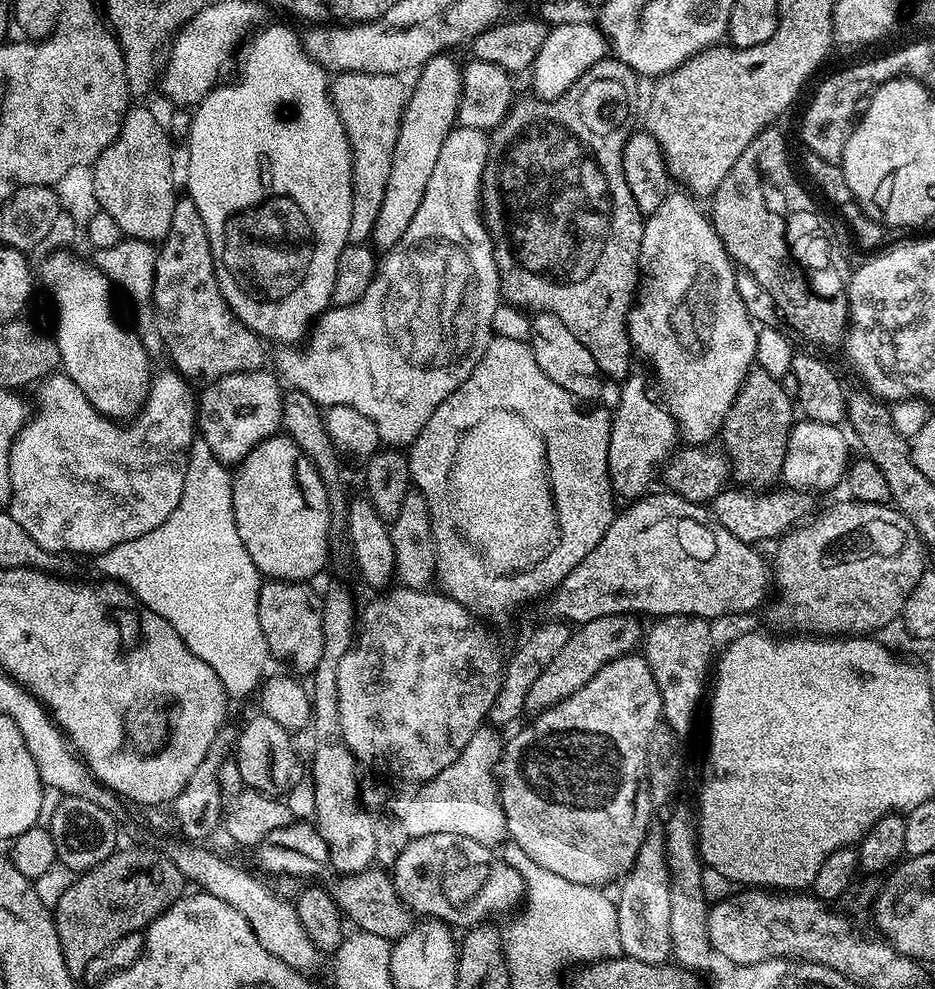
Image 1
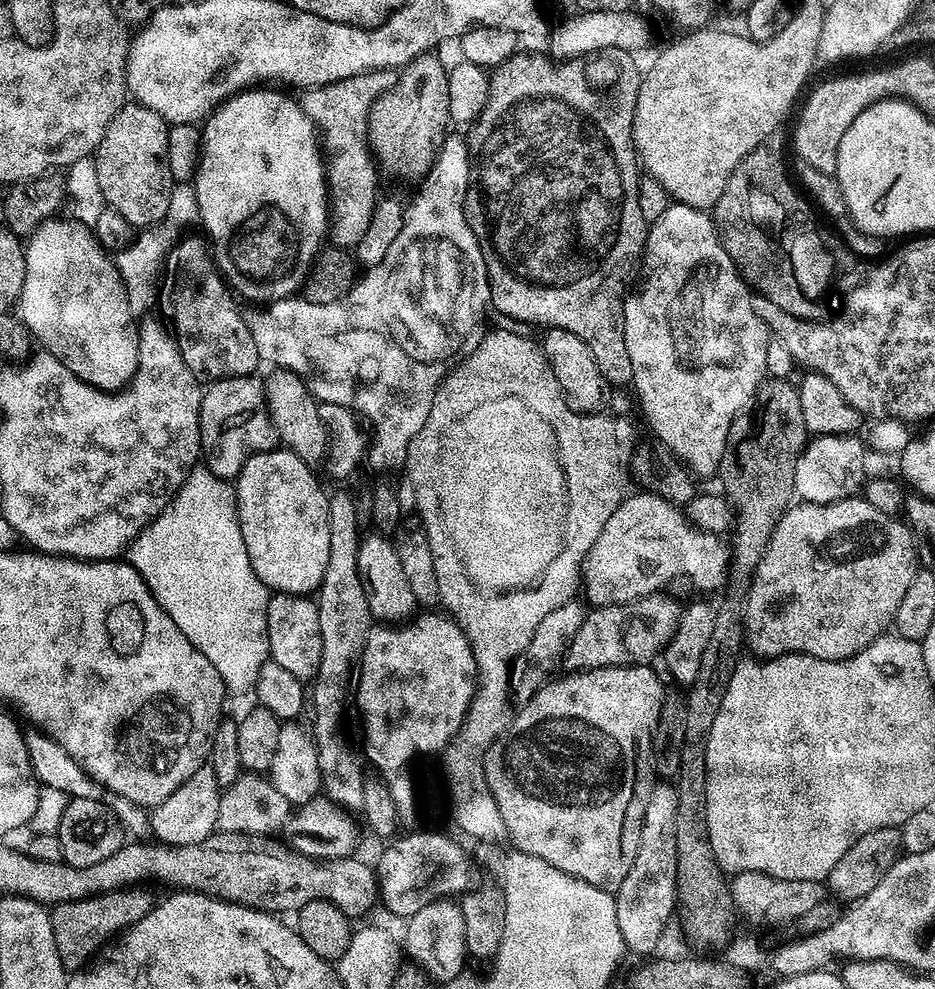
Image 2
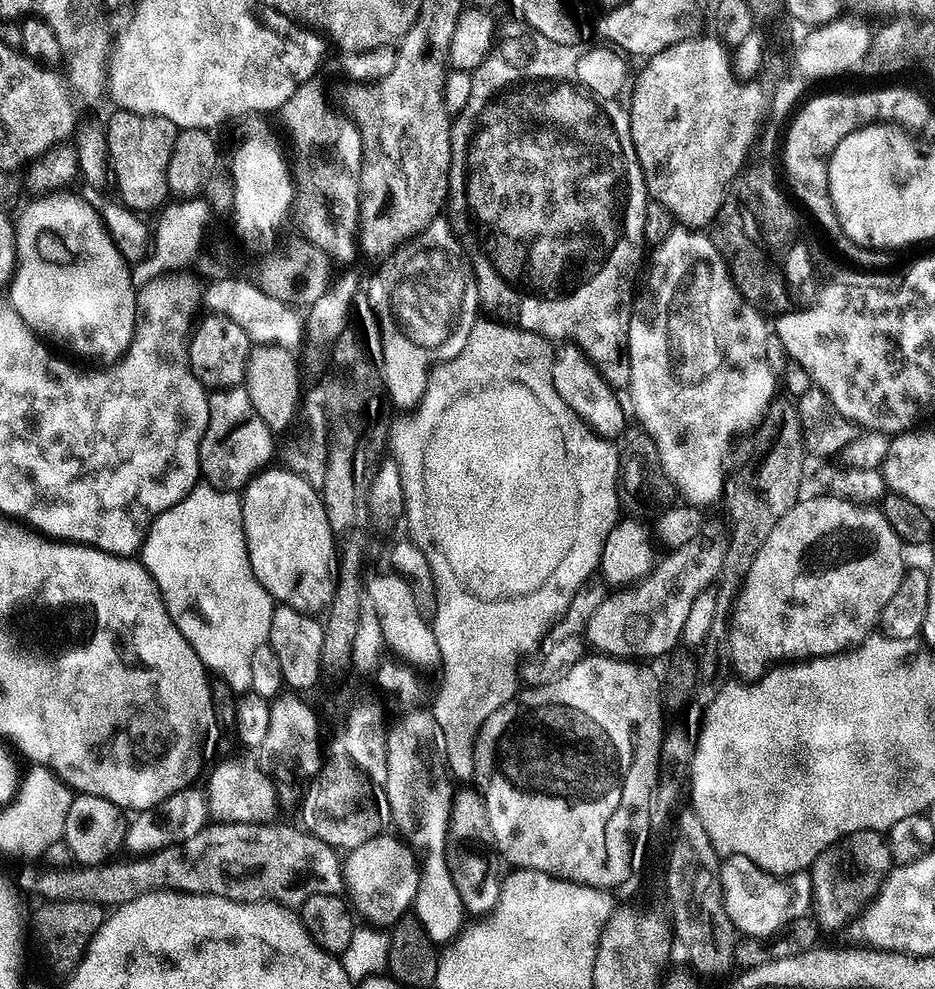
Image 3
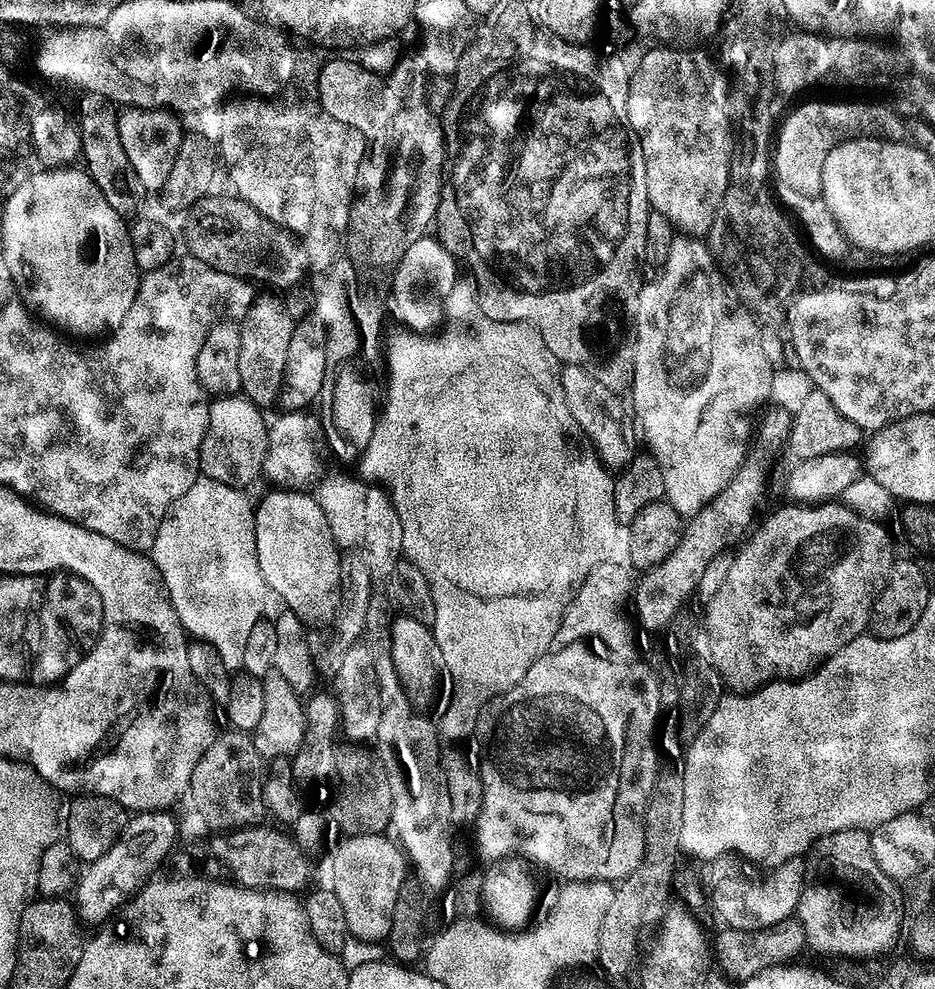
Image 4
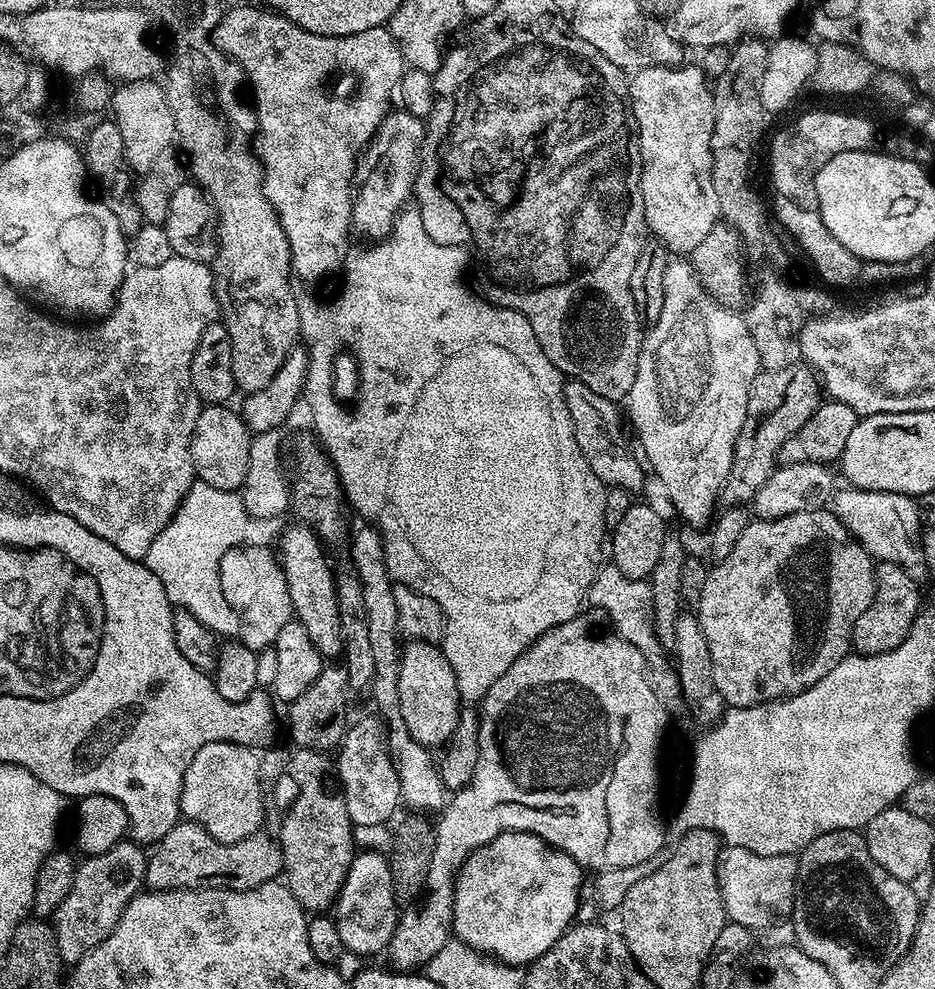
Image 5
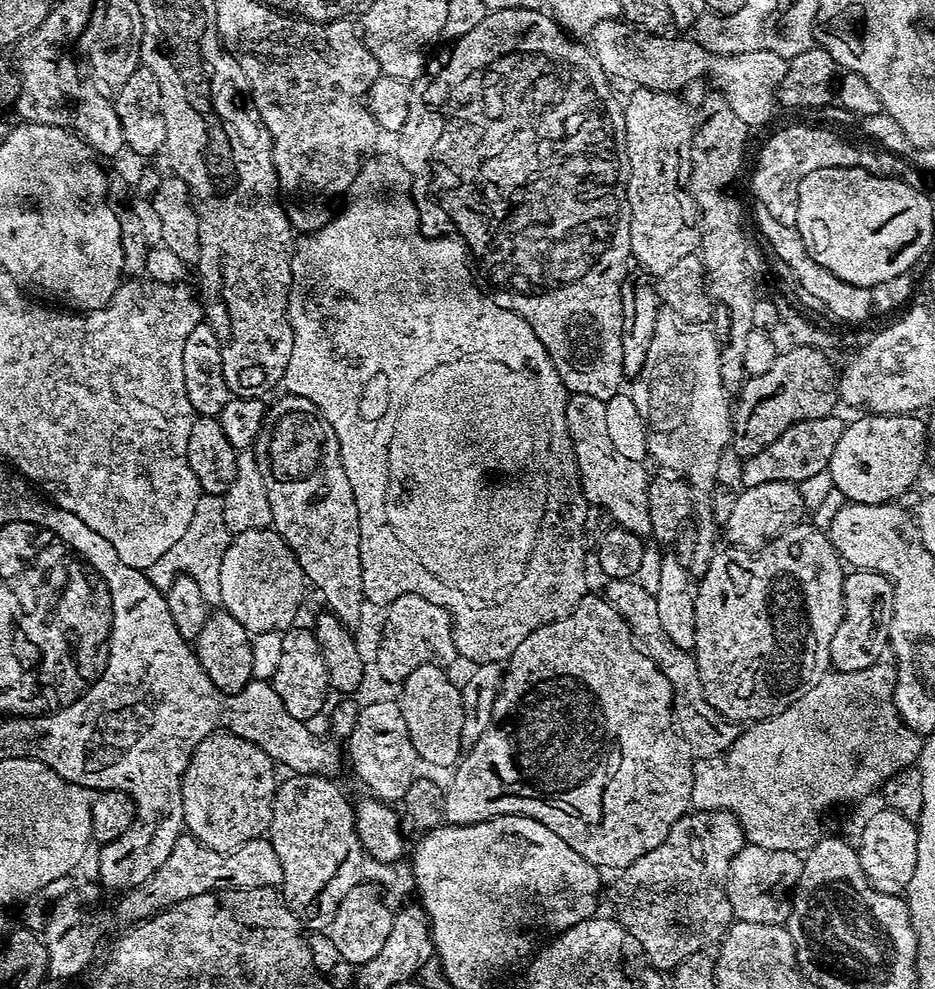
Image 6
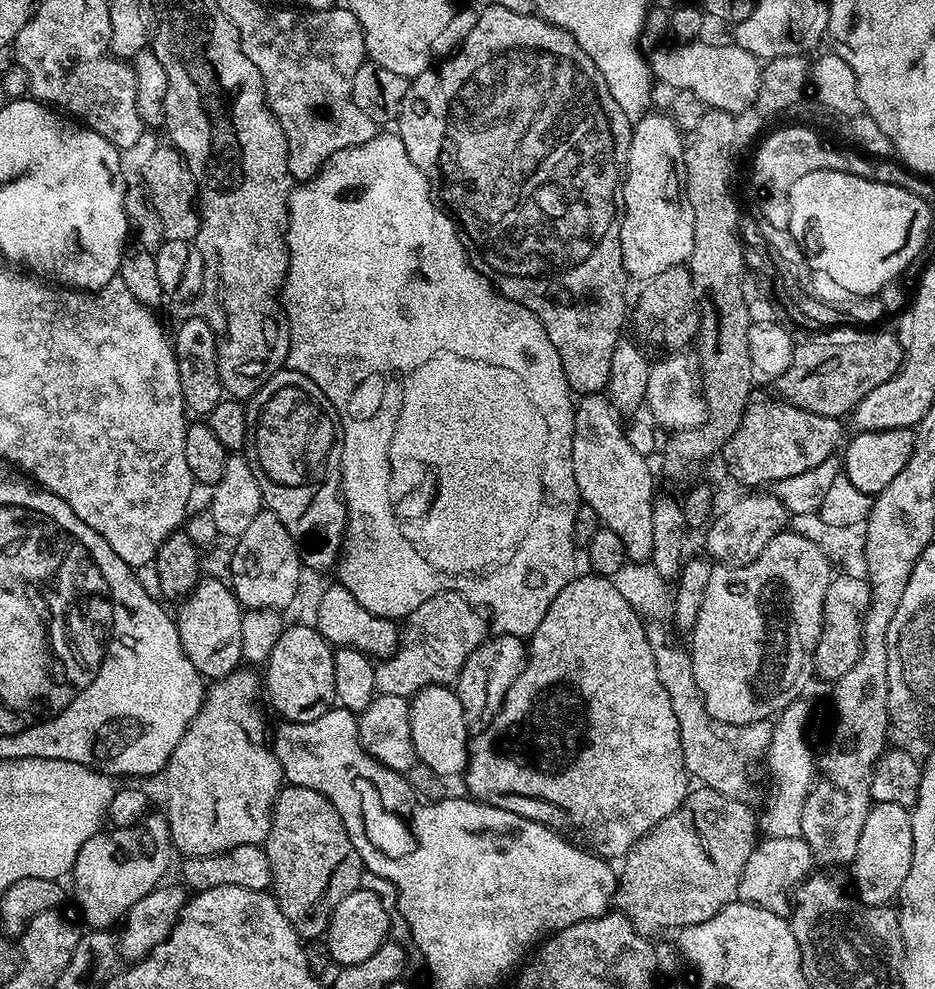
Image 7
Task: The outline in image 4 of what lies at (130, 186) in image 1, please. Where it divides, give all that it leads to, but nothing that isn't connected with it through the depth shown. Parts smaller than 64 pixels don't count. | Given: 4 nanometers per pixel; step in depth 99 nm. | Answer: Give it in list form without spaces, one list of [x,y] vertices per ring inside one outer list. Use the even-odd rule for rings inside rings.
[[[125,107],[117,115],[118,138],[122,138],[122,150],[126,150],[126,158],[131,175],[144,188],[158,190],[166,180],[170,166],[173,165],[174,154],[178,154],[178,146],[182,142],[185,129],[180,128],[181,117],[168,108],[134,108]]]

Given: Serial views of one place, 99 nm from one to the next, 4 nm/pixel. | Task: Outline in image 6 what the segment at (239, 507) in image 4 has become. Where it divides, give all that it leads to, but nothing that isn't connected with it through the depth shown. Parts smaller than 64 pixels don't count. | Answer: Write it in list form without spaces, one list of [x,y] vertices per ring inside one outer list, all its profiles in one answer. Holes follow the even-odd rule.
[[[201,495],[198,506],[194,506],[194,518],[190,518],[190,527],[184,531],[182,538],[146,570],[150,582],[155,588],[167,590],[173,578],[181,574],[194,578],[198,590],[202,590],[205,601],[216,602],[220,599],[220,571],[222,554],[226,554],[230,533],[224,517],[224,502],[221,497]]]

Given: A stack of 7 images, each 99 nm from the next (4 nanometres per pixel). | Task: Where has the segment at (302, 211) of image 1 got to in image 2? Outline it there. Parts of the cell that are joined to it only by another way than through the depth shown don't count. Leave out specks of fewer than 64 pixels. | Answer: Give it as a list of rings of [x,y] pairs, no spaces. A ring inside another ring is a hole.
[[[245,90],[232,96],[207,117],[202,128],[200,162],[196,166],[194,185],[200,208],[199,223],[204,224],[208,231],[210,252],[220,275],[246,299],[268,302],[274,294],[291,297],[296,276],[303,277],[306,268],[300,265],[298,257],[292,256],[284,264],[285,276],[276,276],[271,280],[268,275],[272,268],[264,264],[264,252],[288,252],[292,248],[288,240],[304,240],[306,251],[319,253],[322,248],[320,239],[323,236],[325,239],[330,226],[330,206],[325,166],[318,149],[318,132],[311,118],[305,115],[295,99],[292,101],[280,92],[256,91]]]

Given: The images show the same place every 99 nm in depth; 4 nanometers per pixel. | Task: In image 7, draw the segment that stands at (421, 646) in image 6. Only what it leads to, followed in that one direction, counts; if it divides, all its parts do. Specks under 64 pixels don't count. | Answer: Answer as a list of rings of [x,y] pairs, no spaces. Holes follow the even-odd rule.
[[[439,592],[434,594],[418,610],[414,610],[402,624],[400,646],[393,656],[376,664],[376,690],[385,696],[411,698],[431,684],[451,685],[462,670],[466,658],[474,654],[478,645],[483,644],[490,632],[490,624],[485,613],[470,603],[460,592]]]

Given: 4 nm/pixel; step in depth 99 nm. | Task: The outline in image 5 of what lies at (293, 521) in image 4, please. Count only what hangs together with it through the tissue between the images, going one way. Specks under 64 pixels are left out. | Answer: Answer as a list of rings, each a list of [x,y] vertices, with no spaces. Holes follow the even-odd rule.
[[[296,522],[280,536],[278,559],[286,574],[286,586],[290,590],[290,602],[295,619],[306,626],[310,642],[319,650],[321,657],[339,657],[344,651],[342,642],[342,622],[338,618],[338,598],[336,597],[336,576],[324,557],[326,551],[315,531]]]

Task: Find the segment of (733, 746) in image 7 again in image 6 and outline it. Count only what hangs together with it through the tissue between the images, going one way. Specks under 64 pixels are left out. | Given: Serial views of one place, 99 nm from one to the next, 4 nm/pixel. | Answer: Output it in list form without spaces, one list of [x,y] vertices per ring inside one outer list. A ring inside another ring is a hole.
[[[639,579],[608,580],[602,595],[609,600],[627,620],[632,635],[642,645],[645,652],[656,661],[656,665],[666,674],[666,678],[672,687],[672,720],[680,732],[680,737],[686,742],[693,757],[718,756],[731,746],[740,737],[742,728],[739,723],[725,720],[706,702],[704,691],[698,678],[696,658],[692,652],[682,650],[678,645],[668,639],[668,635],[662,630],[662,622],[658,619],[658,602],[651,591],[648,592],[639,584]]]

